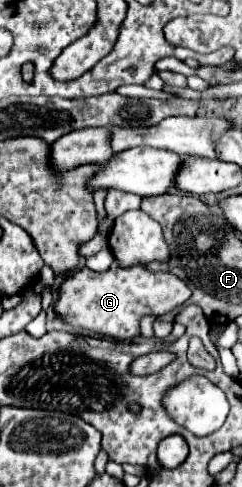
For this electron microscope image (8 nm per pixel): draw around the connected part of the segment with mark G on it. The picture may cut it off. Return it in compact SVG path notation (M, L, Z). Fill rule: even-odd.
M113 261L105 273L95 273L85 267L69 275L61 287L61 297L55 303L55 311L69 325L127 341L139 335L139 321L143 315L165 315L183 305L189 297L189 287L177 279L177 275L163 271L151 273L141 265L119 269L117 261Z

